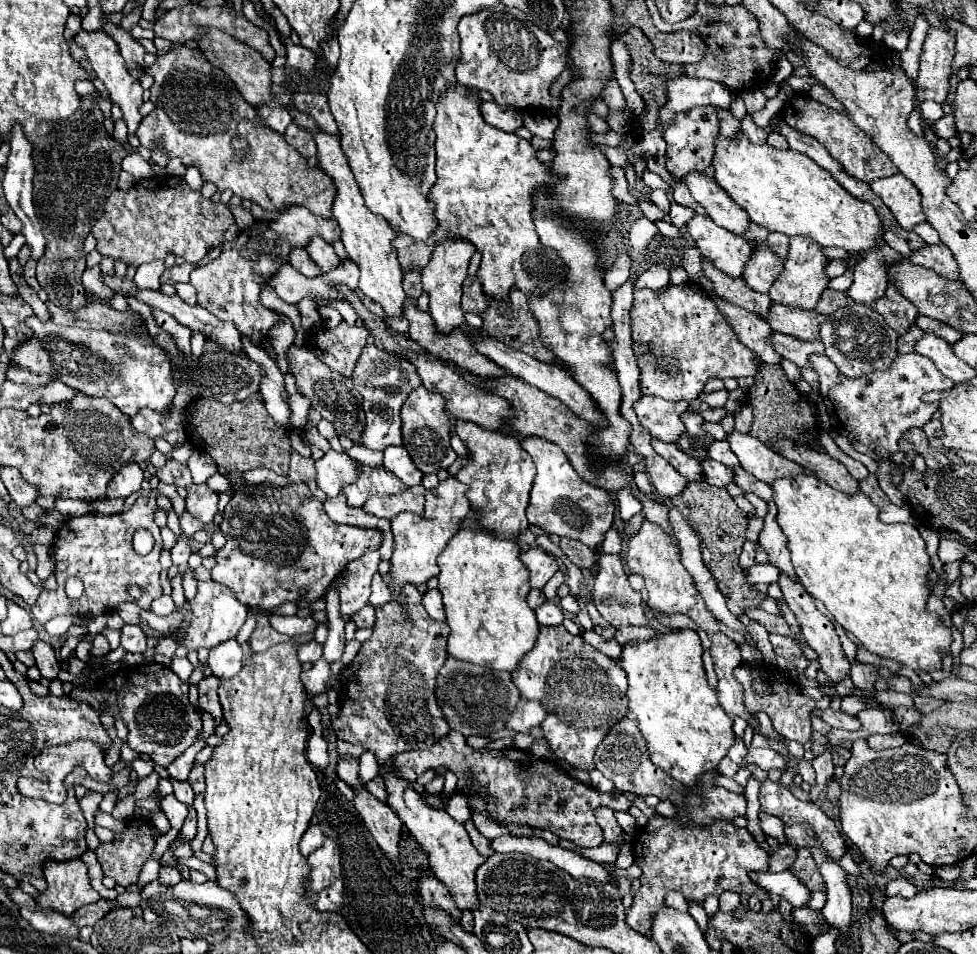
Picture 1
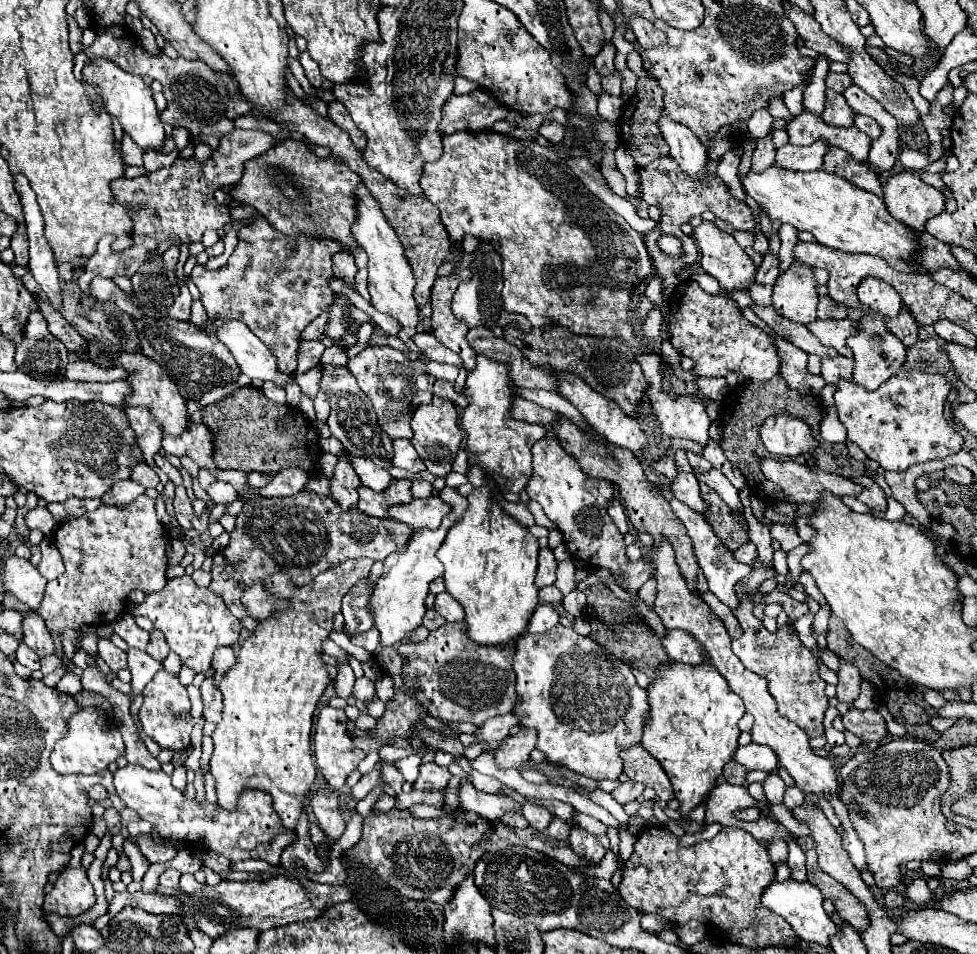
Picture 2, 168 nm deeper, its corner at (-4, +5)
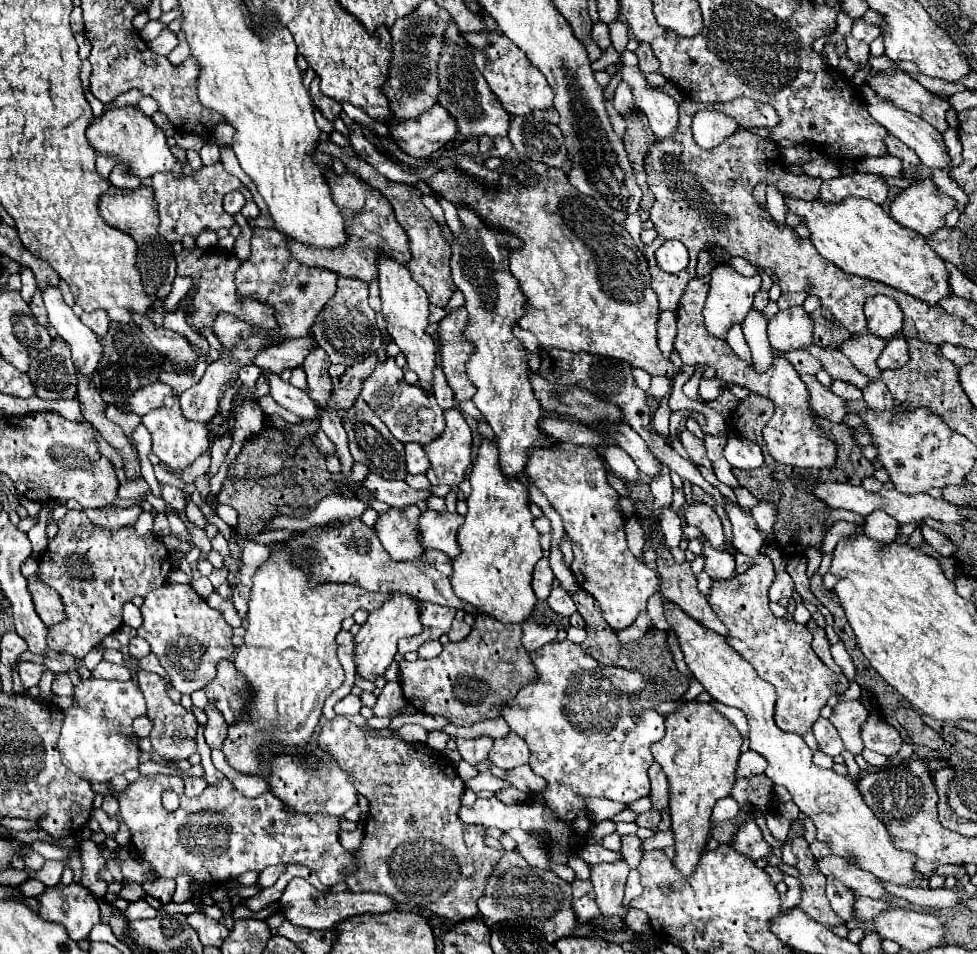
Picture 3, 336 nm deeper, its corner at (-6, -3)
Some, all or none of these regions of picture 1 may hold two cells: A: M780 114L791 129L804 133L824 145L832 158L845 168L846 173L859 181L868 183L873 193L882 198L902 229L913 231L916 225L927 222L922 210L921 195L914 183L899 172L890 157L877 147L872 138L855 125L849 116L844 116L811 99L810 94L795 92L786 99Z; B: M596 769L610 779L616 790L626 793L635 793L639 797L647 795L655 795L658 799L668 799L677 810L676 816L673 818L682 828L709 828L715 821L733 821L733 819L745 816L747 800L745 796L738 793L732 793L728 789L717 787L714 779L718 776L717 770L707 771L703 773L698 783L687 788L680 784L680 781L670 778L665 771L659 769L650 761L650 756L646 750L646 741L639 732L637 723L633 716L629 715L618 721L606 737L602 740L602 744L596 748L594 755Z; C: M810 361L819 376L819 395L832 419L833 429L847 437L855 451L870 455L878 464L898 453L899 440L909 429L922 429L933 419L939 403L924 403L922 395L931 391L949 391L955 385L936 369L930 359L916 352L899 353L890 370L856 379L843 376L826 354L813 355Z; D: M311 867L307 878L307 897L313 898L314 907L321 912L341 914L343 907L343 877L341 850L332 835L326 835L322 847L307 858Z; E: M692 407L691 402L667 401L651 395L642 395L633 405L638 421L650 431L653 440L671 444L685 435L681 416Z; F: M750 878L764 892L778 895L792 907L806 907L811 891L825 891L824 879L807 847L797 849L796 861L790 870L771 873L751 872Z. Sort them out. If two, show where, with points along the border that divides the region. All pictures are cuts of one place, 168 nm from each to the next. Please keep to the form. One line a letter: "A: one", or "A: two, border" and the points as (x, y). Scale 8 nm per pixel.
A: two, border (898, 172), (890, 176), (876, 178), (868, 183)
B: one
C: one
D: one
E: one
F: two, border (788, 870), (800, 880), (810, 891)

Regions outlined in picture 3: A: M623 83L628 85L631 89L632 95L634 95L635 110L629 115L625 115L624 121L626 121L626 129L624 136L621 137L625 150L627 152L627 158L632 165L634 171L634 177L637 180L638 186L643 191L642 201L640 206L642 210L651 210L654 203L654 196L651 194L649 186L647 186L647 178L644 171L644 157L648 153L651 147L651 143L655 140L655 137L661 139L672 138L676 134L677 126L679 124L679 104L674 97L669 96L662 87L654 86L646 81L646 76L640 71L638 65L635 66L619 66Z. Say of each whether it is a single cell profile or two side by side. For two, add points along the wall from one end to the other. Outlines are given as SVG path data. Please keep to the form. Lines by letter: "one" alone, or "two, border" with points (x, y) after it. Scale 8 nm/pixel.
A: two, border (636, 111), (640, 110), (644, 114), (655, 136)

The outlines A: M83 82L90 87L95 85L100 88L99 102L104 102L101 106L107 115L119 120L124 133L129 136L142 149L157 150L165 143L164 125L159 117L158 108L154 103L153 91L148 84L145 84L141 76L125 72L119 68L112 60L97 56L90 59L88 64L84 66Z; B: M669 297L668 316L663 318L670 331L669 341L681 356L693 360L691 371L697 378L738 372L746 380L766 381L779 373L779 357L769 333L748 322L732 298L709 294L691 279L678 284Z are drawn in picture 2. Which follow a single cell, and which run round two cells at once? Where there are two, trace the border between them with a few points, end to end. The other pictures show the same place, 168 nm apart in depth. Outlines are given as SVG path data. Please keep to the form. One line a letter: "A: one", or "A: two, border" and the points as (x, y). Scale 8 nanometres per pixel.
A: one
B: one

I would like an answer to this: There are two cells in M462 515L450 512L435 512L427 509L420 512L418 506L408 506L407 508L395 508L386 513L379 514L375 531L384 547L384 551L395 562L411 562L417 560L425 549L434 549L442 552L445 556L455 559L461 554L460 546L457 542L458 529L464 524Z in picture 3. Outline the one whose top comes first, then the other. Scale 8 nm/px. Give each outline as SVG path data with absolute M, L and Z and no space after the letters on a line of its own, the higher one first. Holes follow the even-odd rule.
M418 506L395 508L379 514L375 531L384 551L395 562L417 560L425 552L419 532L421 516Z
M427 509L421 513L419 532L424 549L434 549L455 559L461 554L457 542L458 529L464 524L462 515L450 512L435 512Z

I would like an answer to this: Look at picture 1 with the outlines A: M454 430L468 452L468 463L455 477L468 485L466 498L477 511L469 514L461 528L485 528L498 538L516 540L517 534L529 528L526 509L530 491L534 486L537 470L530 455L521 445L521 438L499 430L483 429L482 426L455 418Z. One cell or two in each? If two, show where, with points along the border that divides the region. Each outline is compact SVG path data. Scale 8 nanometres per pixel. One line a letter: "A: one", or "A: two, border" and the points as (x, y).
A: one

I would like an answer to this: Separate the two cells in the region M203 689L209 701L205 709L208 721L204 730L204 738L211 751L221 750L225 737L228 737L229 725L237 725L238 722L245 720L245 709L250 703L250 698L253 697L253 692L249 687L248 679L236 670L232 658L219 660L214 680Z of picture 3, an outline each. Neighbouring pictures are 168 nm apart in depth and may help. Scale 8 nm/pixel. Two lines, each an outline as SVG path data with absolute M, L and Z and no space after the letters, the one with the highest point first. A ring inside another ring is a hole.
M232 658L219 660L214 680L203 689L209 703L225 716L228 725L237 725L245 720L245 709L253 692L248 679L236 670Z
M207 704L205 713L208 717L204 730L206 744L211 748L211 751L221 750L225 737L228 737L229 725L225 720L225 716L213 704Z

